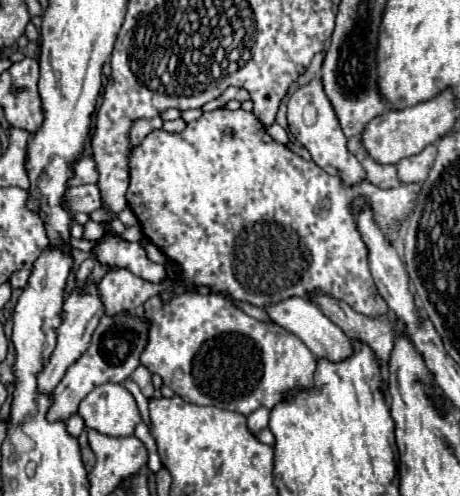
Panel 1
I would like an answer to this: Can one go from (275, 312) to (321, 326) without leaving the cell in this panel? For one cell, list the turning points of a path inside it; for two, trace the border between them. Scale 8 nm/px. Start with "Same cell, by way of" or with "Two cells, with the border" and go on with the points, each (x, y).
Same cell, by way of (288, 319)

